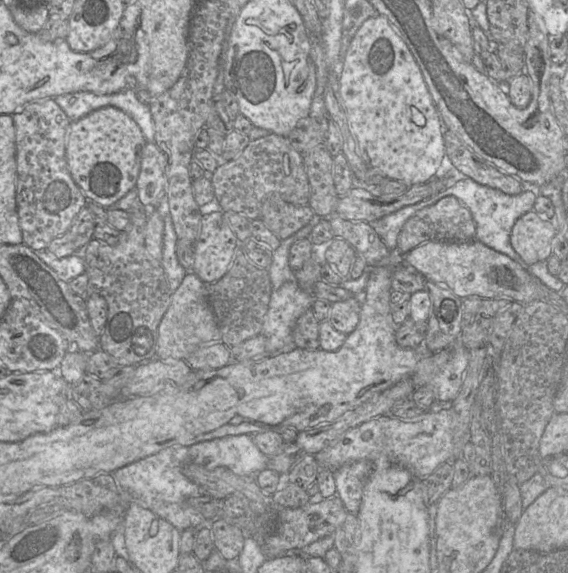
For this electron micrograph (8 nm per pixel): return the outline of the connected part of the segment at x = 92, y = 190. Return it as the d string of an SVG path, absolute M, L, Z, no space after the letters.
M105 106L70 123L66 139L68 168L89 202L110 208L136 187L146 144L130 115L114 106Z

